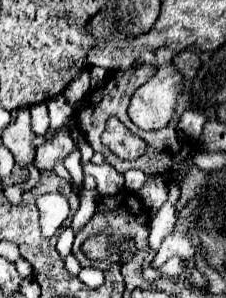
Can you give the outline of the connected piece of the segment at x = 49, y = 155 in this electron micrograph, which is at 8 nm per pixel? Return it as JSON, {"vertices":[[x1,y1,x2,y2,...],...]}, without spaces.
{"vertices":[[69,130,57,132,57,140,59,140,57,144,47,142,39,150,36,150,34,164,40,173,47,172,53,174,53,164,57,160,63,160,65,154,69,152,69,148,73,148,73,140,71,140]]}

